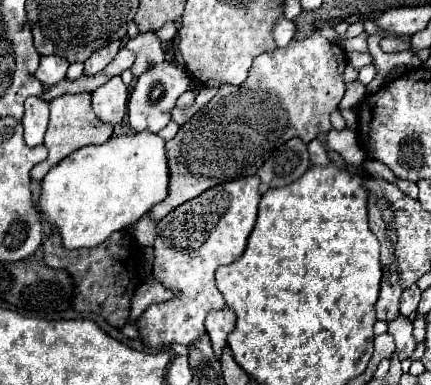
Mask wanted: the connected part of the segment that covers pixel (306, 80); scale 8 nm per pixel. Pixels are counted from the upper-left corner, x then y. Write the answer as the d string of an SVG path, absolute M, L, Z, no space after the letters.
M314 31L306 39L290 41L286 47L260 53L240 87L222 85L214 99L204 105L186 125L182 125L172 141L166 143L166 159L170 167L168 197L160 205L152 207L148 215L154 221L160 221L178 205L198 197L214 185L254 175L256 169L272 155L272 151L292 137L300 137L304 143L310 143L318 133L328 133L332 129L330 113L338 109L338 103L346 93L342 79L344 67L344 51L336 43L330 43L320 31Z

